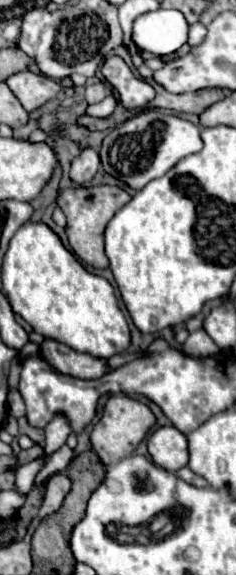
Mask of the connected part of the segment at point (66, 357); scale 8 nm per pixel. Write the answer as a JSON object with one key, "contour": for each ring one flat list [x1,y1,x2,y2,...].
{"contour":[[43,339,39,345,41,357,59,373,79,377,79,379,99,379,109,371,105,359,95,359,87,353,77,353,71,347,55,341]]}

